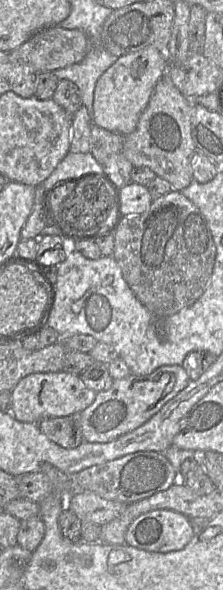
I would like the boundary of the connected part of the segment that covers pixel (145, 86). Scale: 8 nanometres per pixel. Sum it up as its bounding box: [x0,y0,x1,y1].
[92,46,166,135]

